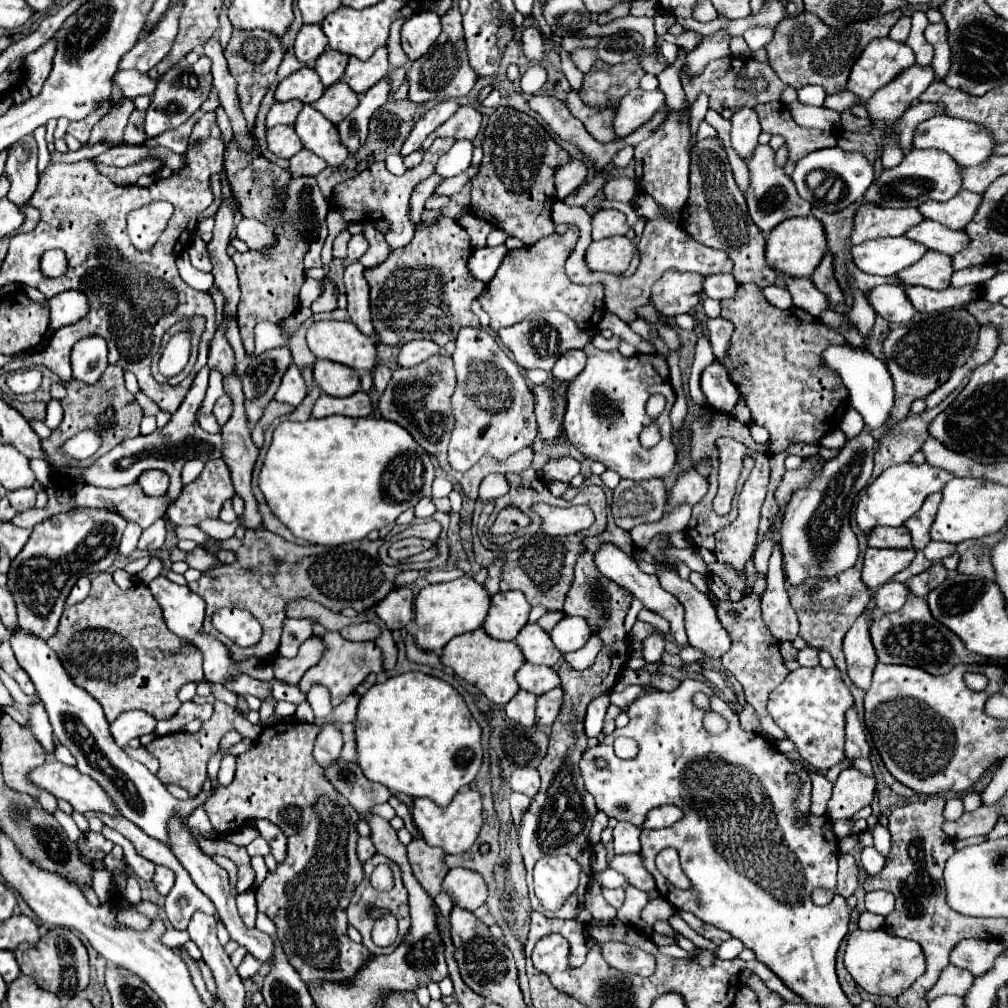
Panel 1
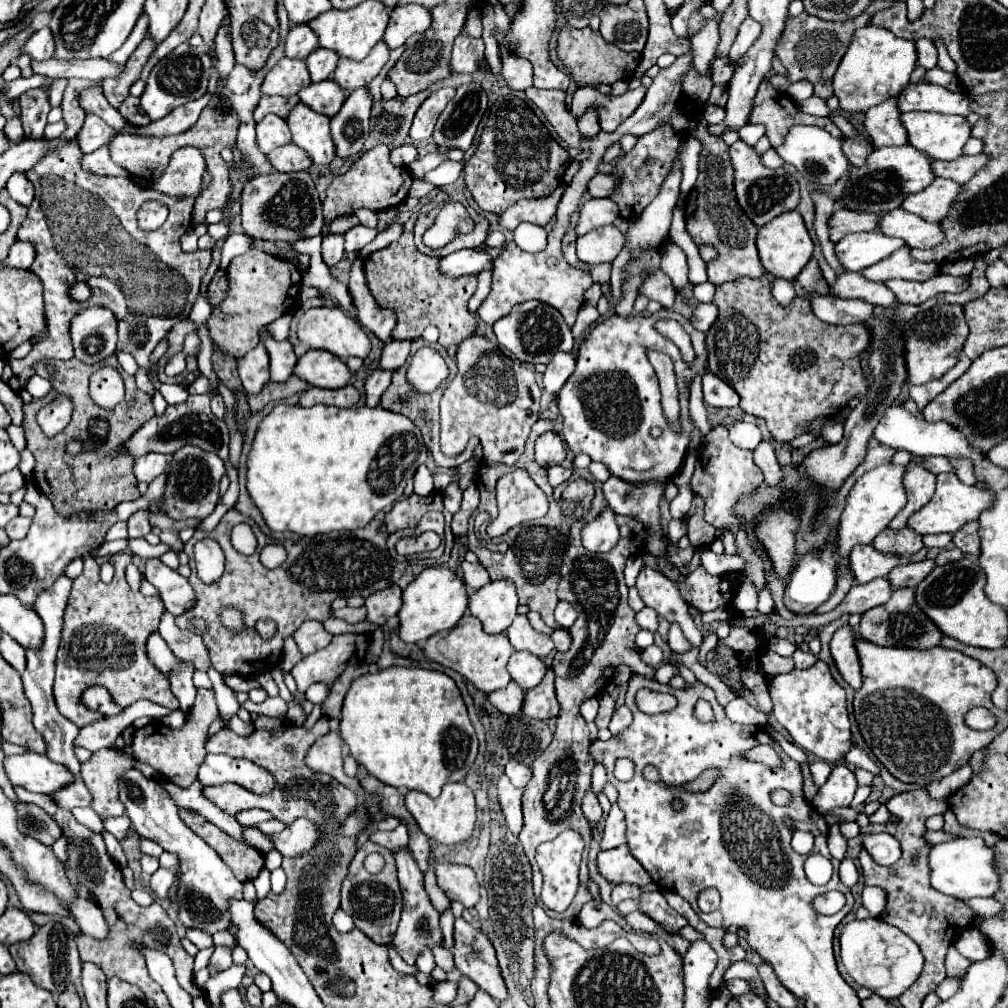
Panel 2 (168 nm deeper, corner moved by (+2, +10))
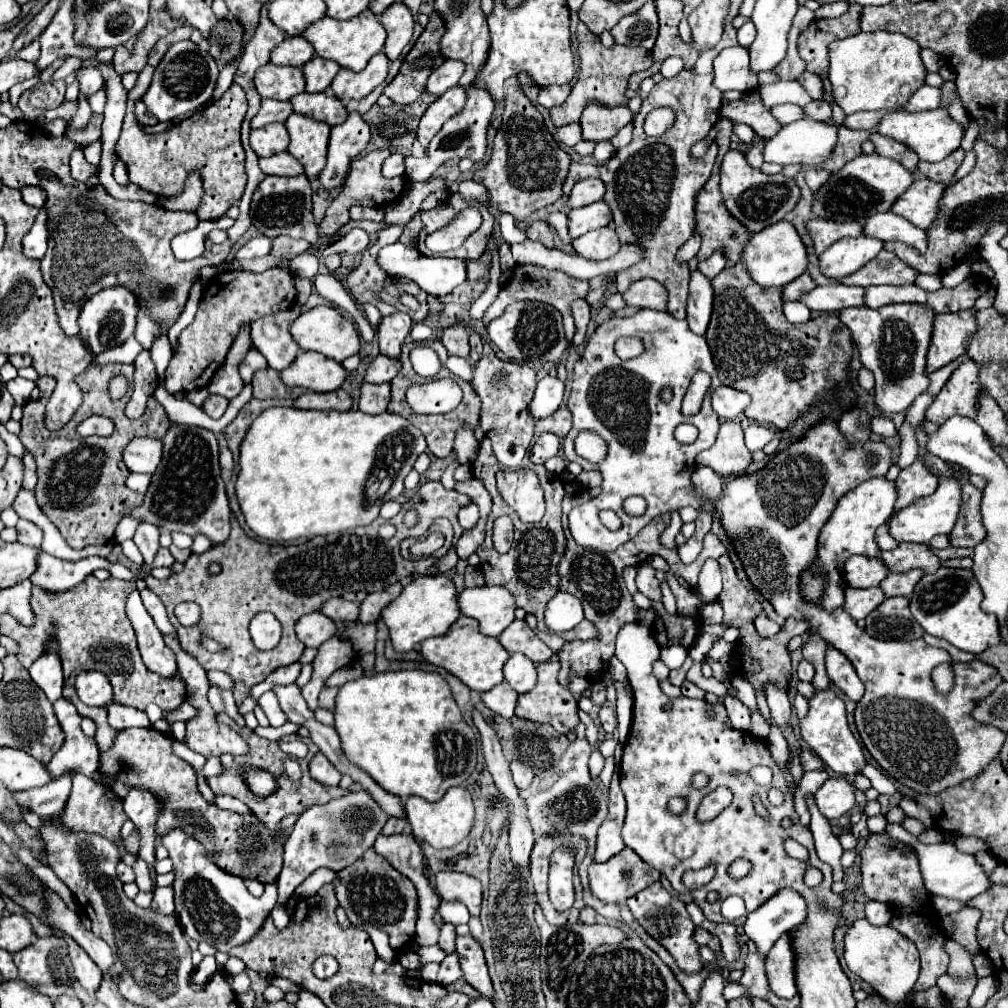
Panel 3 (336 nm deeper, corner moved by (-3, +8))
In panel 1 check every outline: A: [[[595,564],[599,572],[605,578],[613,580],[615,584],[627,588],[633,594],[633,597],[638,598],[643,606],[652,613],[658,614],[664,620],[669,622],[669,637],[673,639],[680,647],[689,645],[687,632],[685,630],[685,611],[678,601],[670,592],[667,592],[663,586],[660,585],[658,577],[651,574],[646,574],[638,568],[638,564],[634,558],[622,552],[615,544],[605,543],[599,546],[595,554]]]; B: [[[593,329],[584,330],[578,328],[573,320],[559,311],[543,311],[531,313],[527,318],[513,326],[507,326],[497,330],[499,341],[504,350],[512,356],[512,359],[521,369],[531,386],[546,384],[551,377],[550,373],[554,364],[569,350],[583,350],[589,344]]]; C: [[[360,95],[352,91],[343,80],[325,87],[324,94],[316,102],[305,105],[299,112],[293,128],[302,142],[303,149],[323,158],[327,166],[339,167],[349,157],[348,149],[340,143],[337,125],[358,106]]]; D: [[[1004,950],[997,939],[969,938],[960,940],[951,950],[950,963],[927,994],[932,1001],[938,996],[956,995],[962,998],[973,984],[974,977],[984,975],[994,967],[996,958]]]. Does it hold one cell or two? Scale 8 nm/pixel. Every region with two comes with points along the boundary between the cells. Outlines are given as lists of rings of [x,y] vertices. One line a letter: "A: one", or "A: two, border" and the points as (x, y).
A: one
B: two, border (524, 371), (535, 367), (549, 373)
C: two, border (308, 105), (320, 111), (336, 125)
D: two, border (951, 965), (967, 969), (975, 976)

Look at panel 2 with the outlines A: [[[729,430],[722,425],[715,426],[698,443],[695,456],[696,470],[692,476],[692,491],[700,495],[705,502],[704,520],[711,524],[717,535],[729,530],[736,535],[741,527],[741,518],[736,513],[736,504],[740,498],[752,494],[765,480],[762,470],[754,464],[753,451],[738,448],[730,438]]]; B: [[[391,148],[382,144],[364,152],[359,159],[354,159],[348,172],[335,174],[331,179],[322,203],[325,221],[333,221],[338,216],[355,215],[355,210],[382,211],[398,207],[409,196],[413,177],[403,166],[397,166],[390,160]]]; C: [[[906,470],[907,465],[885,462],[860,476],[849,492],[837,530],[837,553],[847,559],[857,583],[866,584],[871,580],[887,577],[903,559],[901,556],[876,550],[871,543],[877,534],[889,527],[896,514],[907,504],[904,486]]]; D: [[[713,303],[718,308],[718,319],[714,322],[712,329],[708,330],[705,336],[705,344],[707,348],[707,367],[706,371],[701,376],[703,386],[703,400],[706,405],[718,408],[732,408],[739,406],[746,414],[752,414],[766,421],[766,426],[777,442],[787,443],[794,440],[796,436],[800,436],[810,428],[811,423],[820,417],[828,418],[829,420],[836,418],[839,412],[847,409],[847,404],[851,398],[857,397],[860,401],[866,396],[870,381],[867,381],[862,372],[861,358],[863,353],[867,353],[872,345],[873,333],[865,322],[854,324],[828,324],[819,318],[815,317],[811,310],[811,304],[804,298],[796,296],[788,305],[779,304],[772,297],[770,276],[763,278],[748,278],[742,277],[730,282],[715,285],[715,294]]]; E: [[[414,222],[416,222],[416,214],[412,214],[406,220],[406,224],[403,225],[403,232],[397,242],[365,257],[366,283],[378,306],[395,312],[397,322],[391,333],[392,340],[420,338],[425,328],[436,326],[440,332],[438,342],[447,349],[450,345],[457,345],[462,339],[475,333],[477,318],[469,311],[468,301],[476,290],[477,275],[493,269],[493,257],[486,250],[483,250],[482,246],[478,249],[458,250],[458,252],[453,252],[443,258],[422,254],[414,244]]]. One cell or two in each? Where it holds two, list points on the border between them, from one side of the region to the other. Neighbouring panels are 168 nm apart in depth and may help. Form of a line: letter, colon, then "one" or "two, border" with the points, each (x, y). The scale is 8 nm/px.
A: one
B: one
C: two, border (870, 543), (857, 544), (849, 552), (847, 558)
D: two, border (706, 370), (716, 373), (734, 390), (739, 397), (739, 405)
E: two, border (441, 258), (439, 260), (439, 269), (445, 274), (453, 277), (467, 274), (476, 275)

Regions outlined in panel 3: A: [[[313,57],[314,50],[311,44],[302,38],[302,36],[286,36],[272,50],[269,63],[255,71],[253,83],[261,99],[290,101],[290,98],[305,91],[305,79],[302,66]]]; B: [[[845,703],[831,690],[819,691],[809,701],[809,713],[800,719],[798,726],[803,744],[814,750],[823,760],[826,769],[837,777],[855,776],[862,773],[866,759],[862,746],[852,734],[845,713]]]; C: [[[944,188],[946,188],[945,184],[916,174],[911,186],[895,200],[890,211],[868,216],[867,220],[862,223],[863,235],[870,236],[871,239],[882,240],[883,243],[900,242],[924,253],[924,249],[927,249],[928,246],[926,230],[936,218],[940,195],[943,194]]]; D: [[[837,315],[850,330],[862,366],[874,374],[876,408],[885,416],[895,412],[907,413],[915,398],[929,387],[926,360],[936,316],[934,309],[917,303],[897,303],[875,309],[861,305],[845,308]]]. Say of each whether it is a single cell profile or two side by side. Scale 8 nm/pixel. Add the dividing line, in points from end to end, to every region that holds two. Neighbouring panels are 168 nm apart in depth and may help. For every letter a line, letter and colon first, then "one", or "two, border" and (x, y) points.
A: two, border (269, 63), (279, 66), (293, 65), (301, 67)
B: one
C: two, border (890, 211), (897, 213), (925, 231)
D: one

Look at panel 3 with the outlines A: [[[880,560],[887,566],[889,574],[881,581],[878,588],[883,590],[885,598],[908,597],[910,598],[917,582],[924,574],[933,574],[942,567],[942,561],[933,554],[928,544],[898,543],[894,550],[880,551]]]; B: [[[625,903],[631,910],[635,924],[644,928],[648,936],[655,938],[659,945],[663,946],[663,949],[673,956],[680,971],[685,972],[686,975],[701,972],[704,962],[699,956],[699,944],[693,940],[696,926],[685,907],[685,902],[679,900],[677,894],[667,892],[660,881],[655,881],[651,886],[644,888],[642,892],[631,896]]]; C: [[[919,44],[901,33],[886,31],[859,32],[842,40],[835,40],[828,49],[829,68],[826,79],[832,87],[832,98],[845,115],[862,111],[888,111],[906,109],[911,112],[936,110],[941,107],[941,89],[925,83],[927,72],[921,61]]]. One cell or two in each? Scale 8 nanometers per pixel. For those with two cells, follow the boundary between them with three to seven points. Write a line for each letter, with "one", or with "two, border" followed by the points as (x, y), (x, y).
A: two, border (890, 573), (914, 569), (921, 570), (924, 573)
B: one
C: two, border (925, 84), (921, 85), (902, 107)

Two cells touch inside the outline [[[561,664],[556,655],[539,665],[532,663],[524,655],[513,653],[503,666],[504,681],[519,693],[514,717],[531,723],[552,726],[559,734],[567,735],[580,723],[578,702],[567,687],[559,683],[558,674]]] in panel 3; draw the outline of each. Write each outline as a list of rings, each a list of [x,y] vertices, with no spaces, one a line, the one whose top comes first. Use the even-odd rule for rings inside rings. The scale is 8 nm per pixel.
[[[520,653],[511,654],[503,666],[503,674],[504,681],[519,694],[529,692],[537,684],[535,663]]]
[[[556,655],[547,662],[536,665],[537,684],[529,692],[518,696],[517,705],[515,707],[514,717],[528,720],[531,723],[539,723],[541,725],[552,726],[559,734],[567,735],[575,730],[577,724],[580,723],[578,718],[578,702],[567,687],[559,683],[558,674],[561,664]]]

